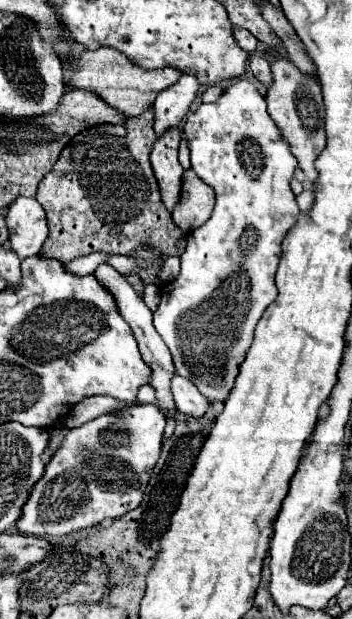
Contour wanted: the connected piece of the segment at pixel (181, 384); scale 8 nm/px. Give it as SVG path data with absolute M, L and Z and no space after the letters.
M173 375L171 393L173 393L173 401L177 405L177 411L181 411L185 415L201 417L209 407L209 401L197 391L197 387L181 375Z

